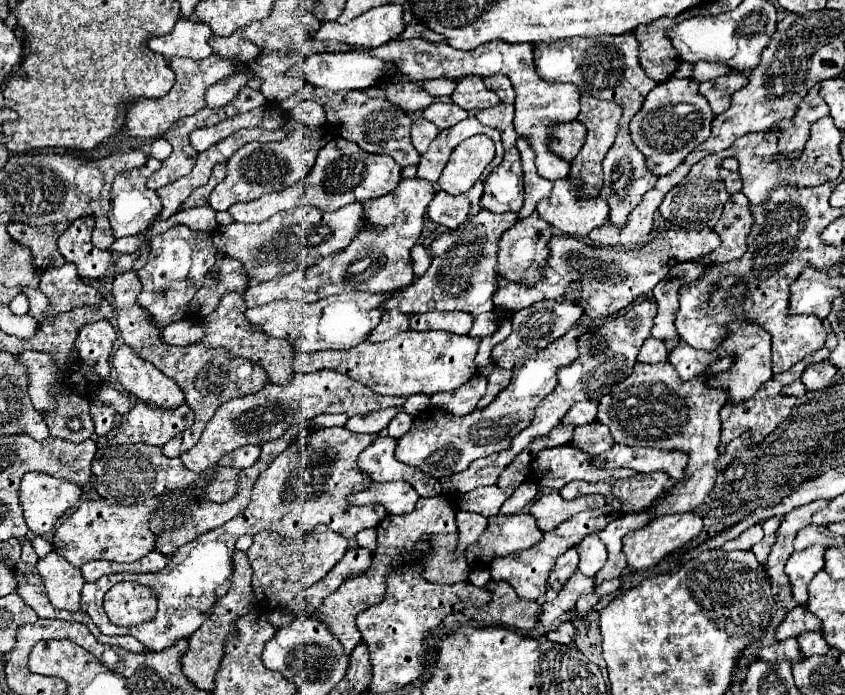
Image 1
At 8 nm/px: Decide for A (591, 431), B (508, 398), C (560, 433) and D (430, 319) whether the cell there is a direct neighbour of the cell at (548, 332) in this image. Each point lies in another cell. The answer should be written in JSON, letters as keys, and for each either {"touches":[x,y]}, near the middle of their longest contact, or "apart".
{"A":"apart","B":{"touches":[546,346]},"C":"apart","D":"apart"}

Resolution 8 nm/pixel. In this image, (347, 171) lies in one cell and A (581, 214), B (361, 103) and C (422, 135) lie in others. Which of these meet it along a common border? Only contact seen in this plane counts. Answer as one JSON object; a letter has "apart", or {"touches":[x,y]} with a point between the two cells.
{"A":"apart","B":{"touches":[369,151]},"C":"apart"}

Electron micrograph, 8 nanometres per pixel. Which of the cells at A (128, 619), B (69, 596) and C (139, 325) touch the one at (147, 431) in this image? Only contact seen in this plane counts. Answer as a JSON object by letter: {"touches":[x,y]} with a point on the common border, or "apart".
{"A":"apart","B":"apart","C":{"touches":[187,427]}}

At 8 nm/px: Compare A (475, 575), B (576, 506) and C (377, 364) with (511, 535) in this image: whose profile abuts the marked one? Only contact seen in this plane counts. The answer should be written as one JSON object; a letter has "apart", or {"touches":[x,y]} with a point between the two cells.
{"A":{"touches":[477,567]},"B":{"touches":[536,521]},"C":"apart"}

